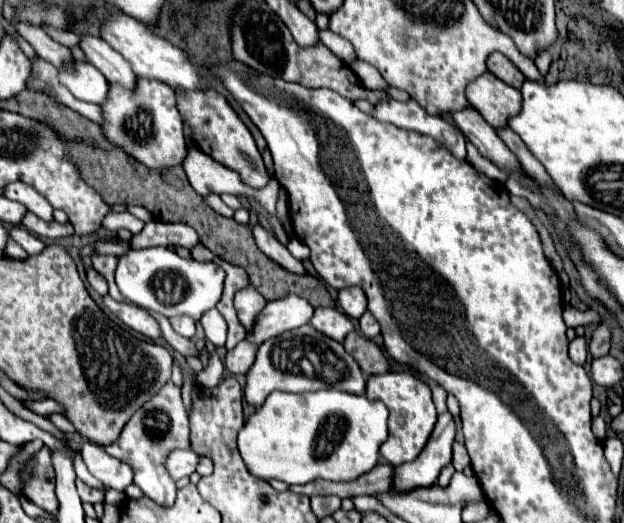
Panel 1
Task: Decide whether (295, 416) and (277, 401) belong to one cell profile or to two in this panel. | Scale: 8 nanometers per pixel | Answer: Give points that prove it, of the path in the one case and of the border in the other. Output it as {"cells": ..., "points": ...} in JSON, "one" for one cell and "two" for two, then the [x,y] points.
{"cells":"one","points":[[298,413]]}

